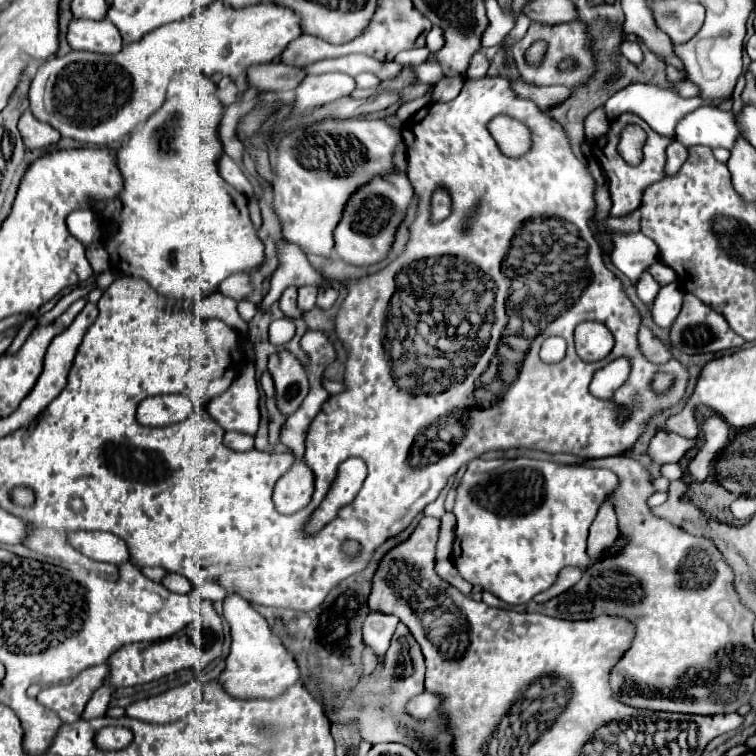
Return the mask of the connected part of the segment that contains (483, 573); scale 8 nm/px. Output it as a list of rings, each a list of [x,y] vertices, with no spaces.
[[[473,460],[457,488],[455,500],[455,542],[453,542],[453,562],[459,574],[471,582],[479,584],[483,590],[493,592],[503,602],[527,604],[535,594],[547,590],[561,568],[577,566],[585,570],[594,559],[585,550],[585,540],[591,522],[597,516],[601,504],[619,488],[619,478],[615,472],[605,468],[581,468],[579,464],[557,464],[549,460],[489,460],[485,468],[479,468],[481,460]]]

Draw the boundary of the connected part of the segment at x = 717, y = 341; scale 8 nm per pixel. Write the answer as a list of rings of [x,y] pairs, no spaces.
[[[687,294],[687,300],[683,302],[683,312],[671,326],[671,344],[685,354],[705,354],[705,352],[723,352],[731,348],[741,348],[745,340],[731,330],[731,326],[719,312],[703,304],[697,296]]]

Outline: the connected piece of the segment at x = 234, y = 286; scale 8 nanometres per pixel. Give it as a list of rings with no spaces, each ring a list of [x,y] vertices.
[[[239,272],[235,276],[231,276],[229,280],[223,280],[223,284],[219,284],[219,290],[223,296],[235,298],[237,302],[247,298],[251,294],[251,276],[249,272]]]

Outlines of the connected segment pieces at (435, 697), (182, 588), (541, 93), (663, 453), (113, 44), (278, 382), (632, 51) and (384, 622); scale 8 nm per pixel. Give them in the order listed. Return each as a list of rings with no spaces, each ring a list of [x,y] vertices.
[[[423,692],[419,696],[415,696],[415,702],[411,702],[407,706],[407,710],[411,712],[411,716],[415,716],[417,720],[425,720],[429,718],[439,704],[443,704],[443,696],[441,694],[433,694],[433,692]]]
[[[167,574],[163,580],[163,586],[169,588],[171,592],[179,594],[187,594],[192,590],[189,580],[185,576],[179,576],[179,574]]]
[[[511,80],[511,88],[519,98],[533,100],[541,112],[555,108],[557,104],[565,102],[565,98],[571,94],[571,90],[565,90],[565,88],[537,88],[515,80]]]
[[[659,431],[649,443],[649,456],[655,462],[679,462],[687,450],[691,450],[697,444],[697,438],[689,440],[673,432]]]
[[[73,20],[67,42],[73,50],[91,50],[97,54],[117,54],[123,48],[123,38],[111,20]]]
[[[281,350],[277,352],[277,362],[271,376],[275,382],[275,400],[279,410],[285,416],[293,414],[307,396],[309,380],[305,366],[289,350]]]
[[[625,40],[623,44],[621,44],[621,50],[623,50],[623,54],[633,62],[633,64],[639,64],[641,60],[643,60],[643,54],[641,54],[641,48],[639,48],[639,40]]]
[[[371,612],[363,622],[363,638],[379,656],[385,656],[397,624],[399,624],[397,616]]]

